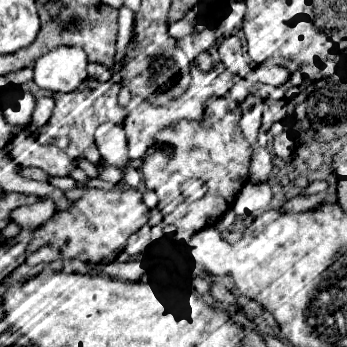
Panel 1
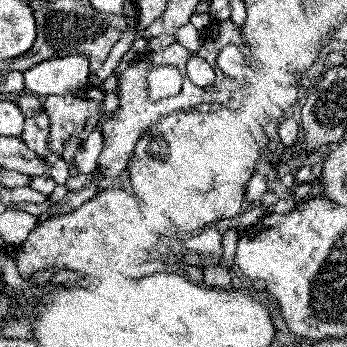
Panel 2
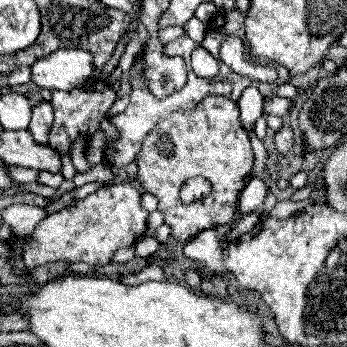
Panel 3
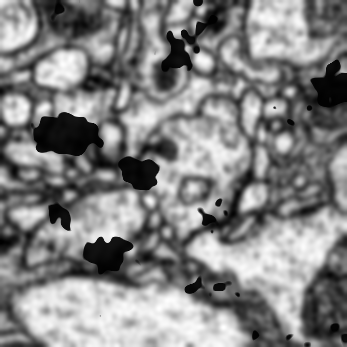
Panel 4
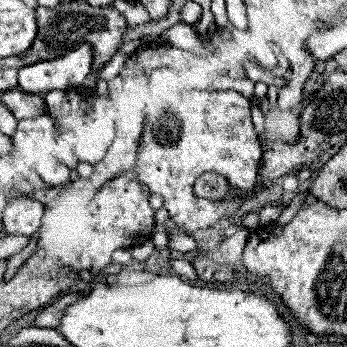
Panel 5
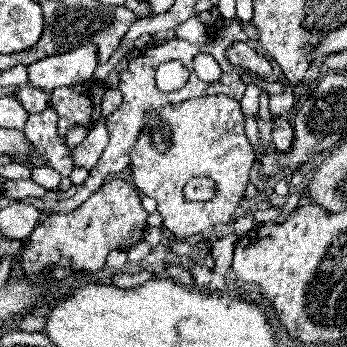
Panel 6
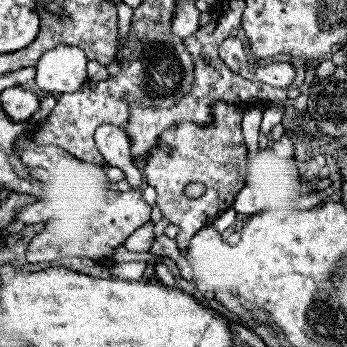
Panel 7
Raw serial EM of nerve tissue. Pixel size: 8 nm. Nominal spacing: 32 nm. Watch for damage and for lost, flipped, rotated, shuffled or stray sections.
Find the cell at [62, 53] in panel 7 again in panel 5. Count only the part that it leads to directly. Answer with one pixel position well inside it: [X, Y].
[67, 73]

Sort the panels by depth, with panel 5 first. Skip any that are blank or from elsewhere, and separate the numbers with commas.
5, 6, 2, 3, 4, 1, 7

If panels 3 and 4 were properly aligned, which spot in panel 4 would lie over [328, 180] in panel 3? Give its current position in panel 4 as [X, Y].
[328, 180]

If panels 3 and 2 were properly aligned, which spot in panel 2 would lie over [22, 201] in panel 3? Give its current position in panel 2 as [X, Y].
[17, 207]

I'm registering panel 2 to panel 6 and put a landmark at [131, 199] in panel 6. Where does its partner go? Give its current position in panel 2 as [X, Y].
[128, 207]

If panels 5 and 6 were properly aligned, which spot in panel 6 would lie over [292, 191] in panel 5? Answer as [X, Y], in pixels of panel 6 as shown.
[283, 195]

